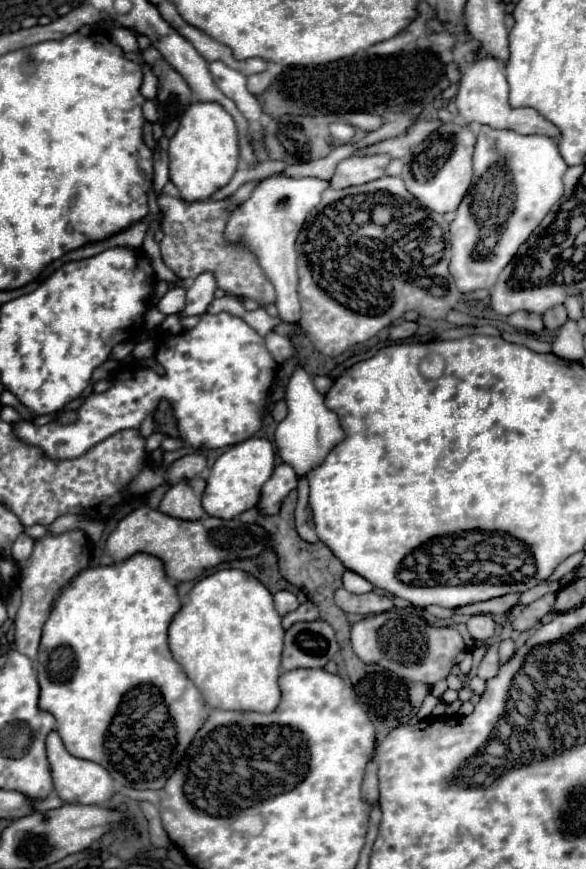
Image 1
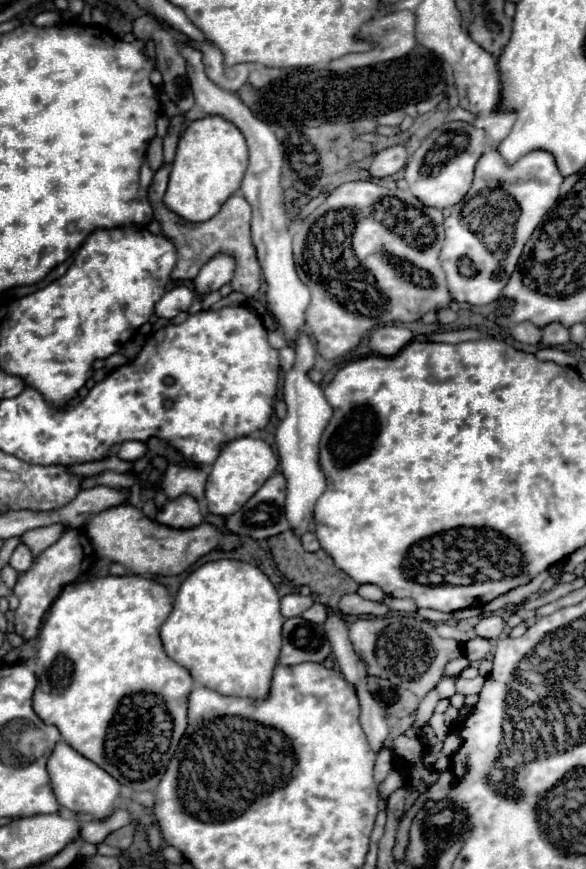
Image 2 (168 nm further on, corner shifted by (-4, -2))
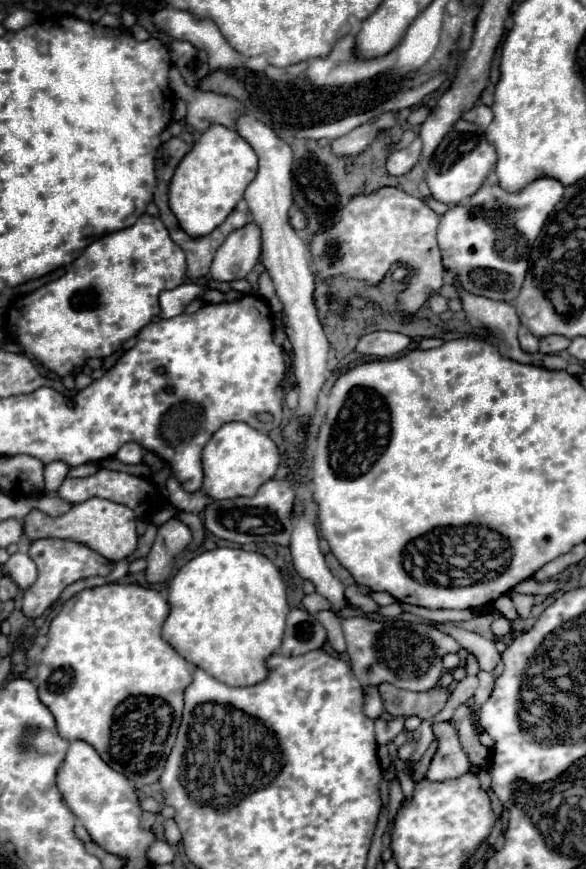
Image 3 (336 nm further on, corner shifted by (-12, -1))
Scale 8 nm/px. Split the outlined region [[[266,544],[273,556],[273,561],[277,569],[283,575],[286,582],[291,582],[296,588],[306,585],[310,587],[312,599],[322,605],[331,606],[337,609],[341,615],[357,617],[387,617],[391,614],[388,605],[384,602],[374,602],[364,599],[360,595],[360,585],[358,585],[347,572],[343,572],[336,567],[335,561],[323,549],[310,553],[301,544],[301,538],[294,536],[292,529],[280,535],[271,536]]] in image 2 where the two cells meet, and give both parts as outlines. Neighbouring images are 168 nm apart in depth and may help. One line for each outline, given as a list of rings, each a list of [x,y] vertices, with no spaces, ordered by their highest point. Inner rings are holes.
[[[288,529],[280,535],[271,536],[266,544],[273,556],[274,563],[277,565],[277,569],[286,582],[293,583],[296,588],[303,585],[309,586],[310,591],[312,591],[312,599],[315,602],[337,609],[337,604],[342,596],[360,592],[360,585],[354,582],[347,572],[343,572],[336,567],[335,561],[326,551],[320,549],[314,553],[307,552],[301,544],[301,538],[294,536],[292,529]]]
[[[360,592],[342,596],[337,604],[337,611],[343,616],[357,617],[387,617],[391,614],[387,604],[366,600]]]

